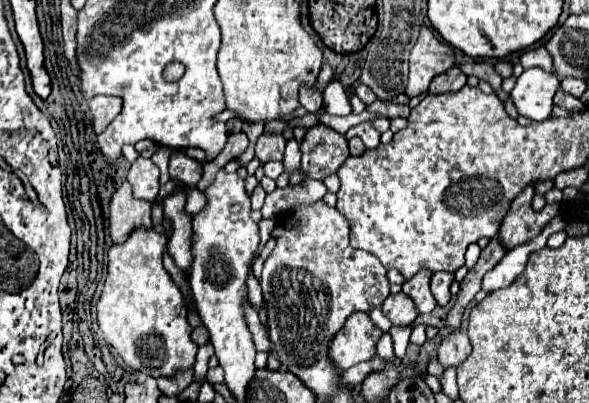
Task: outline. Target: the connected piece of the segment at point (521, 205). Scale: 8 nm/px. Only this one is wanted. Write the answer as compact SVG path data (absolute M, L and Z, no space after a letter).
M528 186L522 194L518 194L518 198L514 198L502 220L498 238L506 250L512 250L536 238L542 232L542 228L560 212L558 204L544 206L540 212L532 212L530 208L532 196L534 196L534 186Z

